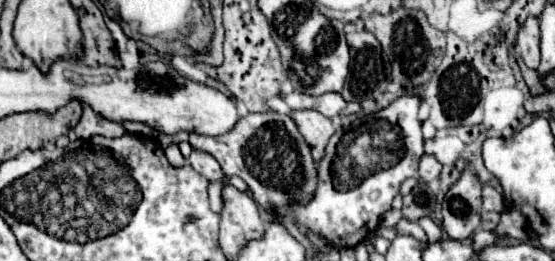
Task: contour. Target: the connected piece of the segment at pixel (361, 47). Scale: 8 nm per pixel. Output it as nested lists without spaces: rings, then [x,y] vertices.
[[[362,29],[346,35],[350,45],[350,75],[342,89],[346,101],[360,101],[374,91],[374,87],[386,79],[386,61],[378,39]]]

